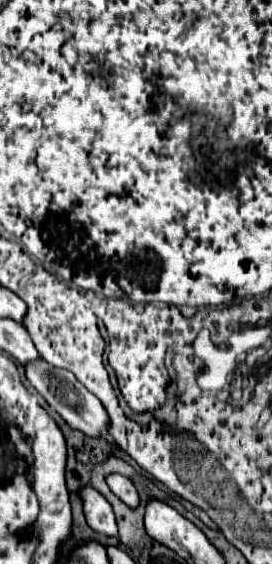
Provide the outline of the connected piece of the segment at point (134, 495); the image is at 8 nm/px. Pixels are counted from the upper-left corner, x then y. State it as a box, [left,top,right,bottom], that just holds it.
[106,474,138,508]

